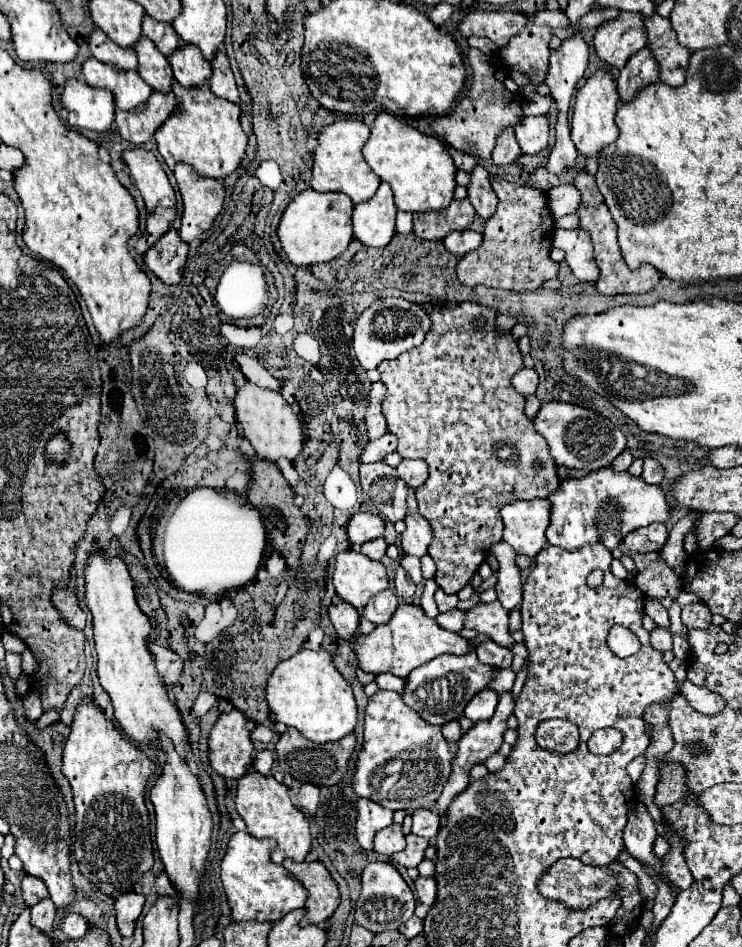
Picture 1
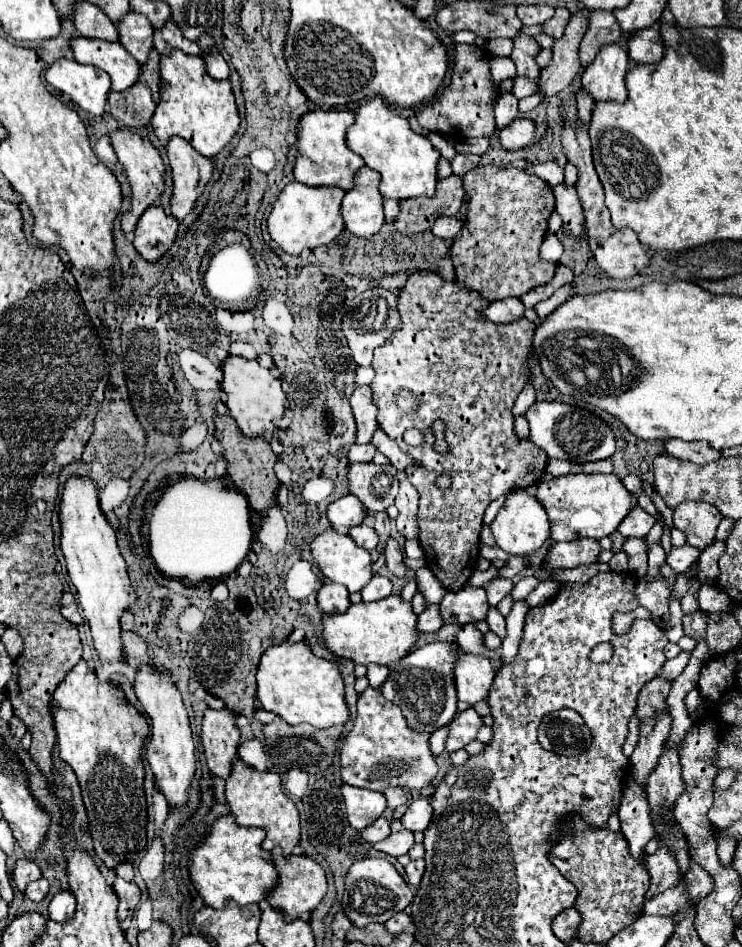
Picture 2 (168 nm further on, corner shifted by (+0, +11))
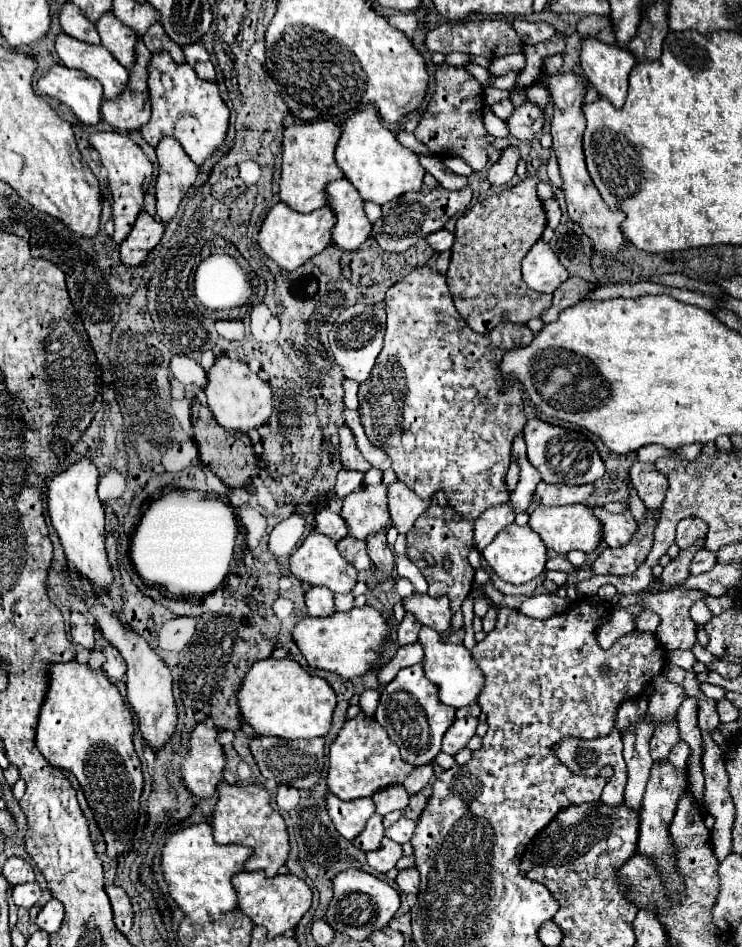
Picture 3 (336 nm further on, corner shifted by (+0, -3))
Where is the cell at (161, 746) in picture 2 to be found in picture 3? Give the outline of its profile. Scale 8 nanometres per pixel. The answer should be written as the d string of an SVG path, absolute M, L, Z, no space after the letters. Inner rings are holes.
M65 568L63 576L67 578L65 584L69 586L69 592L79 598L87 612L95 618L97 628L101 630L103 638L109 640L111 646L115 646L121 656L127 662L127 674L125 674L125 684L127 684L127 702L131 704L137 722L139 722L139 730L143 734L143 738L149 742L151 748L161 748L175 732L175 724L177 724L177 708L175 708L175 700L173 700L173 692L171 692L171 672L165 666L165 662L155 654L155 650L145 642L145 638L141 634L137 634L131 626L123 624L117 616L113 616L113 612L103 610L103 602L97 596L97 592L93 592L93 588L89 588L89 584L85 584L85 580L81 580L81 576L77 576L77 572L73 572L73 568Z

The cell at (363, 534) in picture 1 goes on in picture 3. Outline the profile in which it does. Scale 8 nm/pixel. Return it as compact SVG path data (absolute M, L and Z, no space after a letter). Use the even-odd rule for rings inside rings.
M321 508L321 510L315 514L315 530L321 532L321 534L327 534L327 536L333 538L335 542L341 540L341 538L345 538L347 532L349 532L345 520L343 520L337 512L333 512L333 510L329 510L329 508Z

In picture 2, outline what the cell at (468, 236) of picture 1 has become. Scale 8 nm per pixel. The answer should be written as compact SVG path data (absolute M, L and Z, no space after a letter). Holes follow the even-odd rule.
M437 218L431 232L443 240L453 240L455 234L461 232L463 222L459 222L457 218Z

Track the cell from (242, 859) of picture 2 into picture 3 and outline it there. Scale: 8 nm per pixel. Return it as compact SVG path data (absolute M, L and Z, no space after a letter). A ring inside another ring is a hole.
M201 822L181 828L165 840L161 850L161 870L171 898L177 902L185 916L193 920L207 920L211 916L221 916L221 912L231 912L237 908L237 894L231 886L231 878L243 872L243 864L249 856L251 848L247 846L215 844L211 826L207 822Z

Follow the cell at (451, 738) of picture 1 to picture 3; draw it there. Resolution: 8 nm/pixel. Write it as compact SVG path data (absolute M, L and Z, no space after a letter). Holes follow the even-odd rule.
M431 764L421 766L421 768L415 768L415 770L405 778L403 788L407 790L409 796L413 796L413 794L417 794L417 792L429 782L431 776L433 776L433 766L431 766Z

